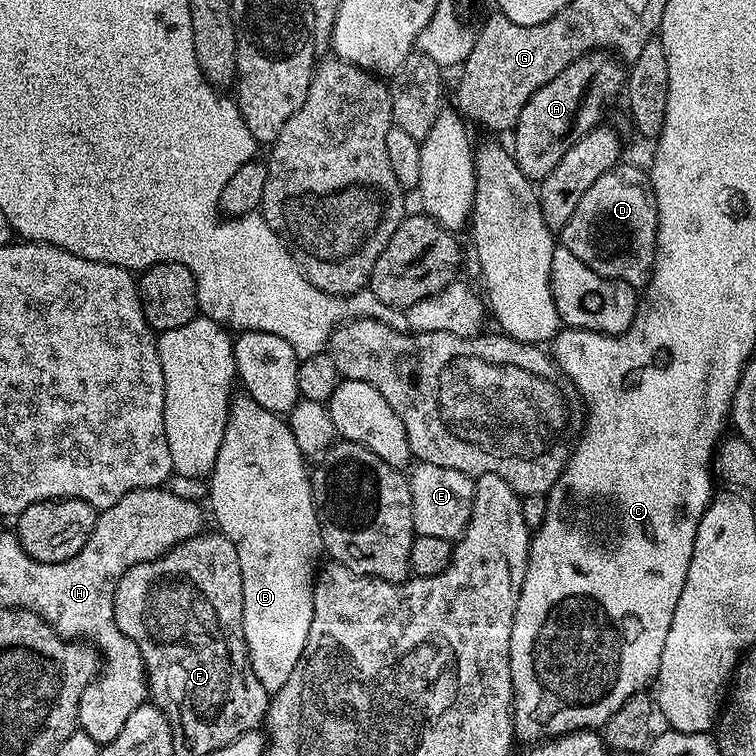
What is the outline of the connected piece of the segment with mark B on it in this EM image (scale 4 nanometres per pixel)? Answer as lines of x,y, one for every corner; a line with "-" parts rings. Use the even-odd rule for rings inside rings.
240,394
228,405
228,421
226,422
226,434
222,434
222,446
218,446
218,458
212,467
212,475
208,480
207,503
212,504
210,516
216,519
215,527
223,532
230,542
236,545
238,550
238,566
242,566
242,630
244,641
248,647
248,661
254,670
254,678
262,682
262,686
270,694
275,694
286,686
290,674
294,674
294,666
298,666
298,658
302,658
302,650
306,650
306,638
310,638
310,622
314,618
314,586
316,585
316,573
321,567
324,543
320,537
320,523
316,517
316,499
312,497
312,481
310,468
306,463
304,451
294,442
292,425
283,415
266,410
258,406
247,394

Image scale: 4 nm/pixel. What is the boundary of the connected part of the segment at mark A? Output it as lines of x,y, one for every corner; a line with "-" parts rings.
597,50
578,58
570,66
566,66
566,70
562,70
562,74
558,74
558,78
546,82
546,86
539,88
530,98
530,102
526,102
526,106
522,106
522,114
518,114
518,122
511,133
513,136
510,151
515,156
522,174
526,174
526,178
533,182
544,180
546,174
550,174
550,170
554,170
554,166
558,166
558,162
562,162
562,154
566,154
566,150
570,150
570,146
574,142
581,140
591,128
595,128
601,123
600,111
619,92
621,95
625,84
625,65
613,53
607,50

